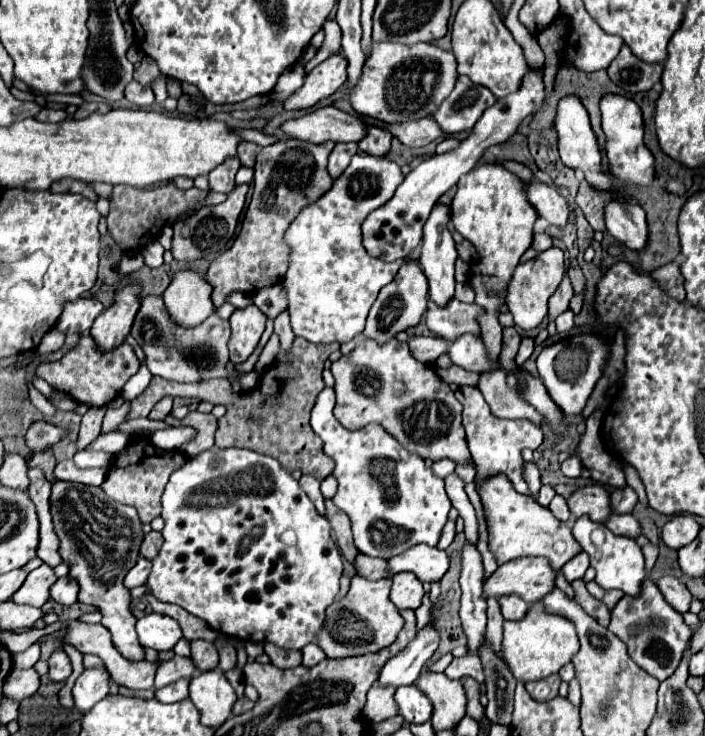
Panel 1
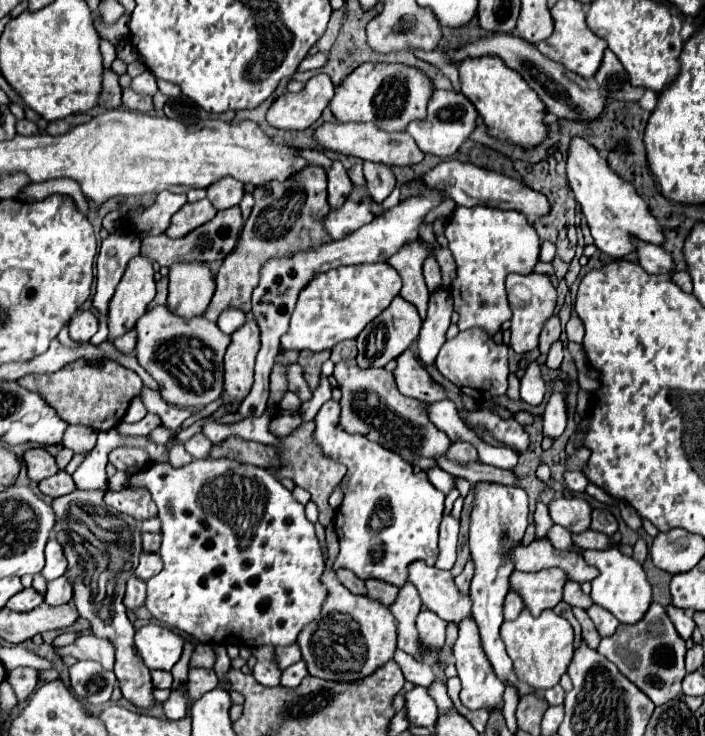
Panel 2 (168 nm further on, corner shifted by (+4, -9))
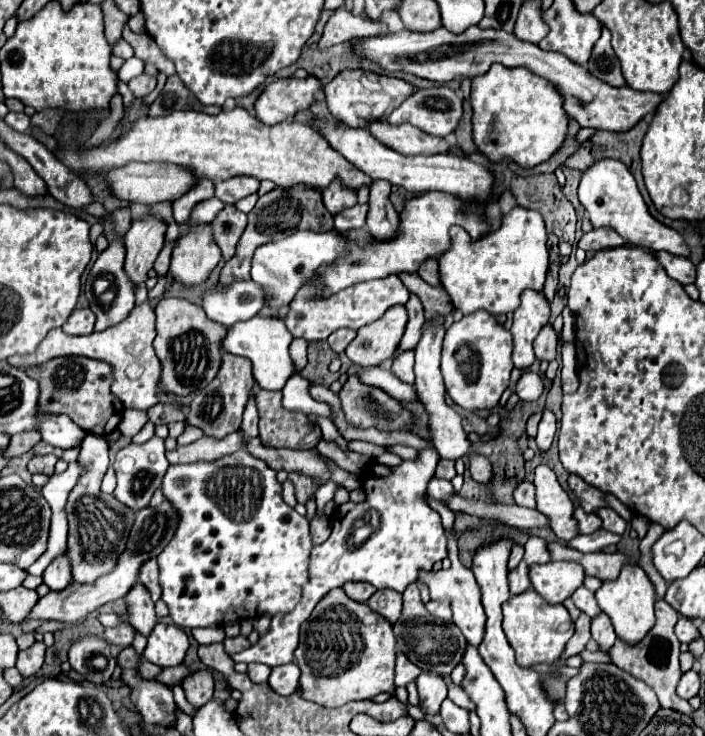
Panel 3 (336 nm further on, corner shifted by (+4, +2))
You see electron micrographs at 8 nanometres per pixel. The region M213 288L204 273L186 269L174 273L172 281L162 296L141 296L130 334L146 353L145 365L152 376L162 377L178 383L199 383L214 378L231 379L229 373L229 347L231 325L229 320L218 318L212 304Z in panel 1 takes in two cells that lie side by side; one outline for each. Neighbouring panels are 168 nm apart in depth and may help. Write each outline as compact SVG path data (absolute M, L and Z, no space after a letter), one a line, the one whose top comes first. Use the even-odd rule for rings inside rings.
M186 269L174 273L162 297L174 321L182 327L191 328L200 325L215 312L212 291L204 273Z
M141 296L130 334L146 353L145 365L152 376L178 383L199 383L214 378L231 379L229 373L229 347L231 325L229 320L218 318L216 312L200 325L187 328L174 321L162 296Z

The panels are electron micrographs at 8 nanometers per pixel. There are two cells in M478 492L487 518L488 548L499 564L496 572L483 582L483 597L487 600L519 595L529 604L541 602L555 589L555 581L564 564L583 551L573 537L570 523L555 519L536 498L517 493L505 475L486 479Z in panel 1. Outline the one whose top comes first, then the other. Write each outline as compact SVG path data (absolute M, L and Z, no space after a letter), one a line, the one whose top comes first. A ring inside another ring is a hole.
M505 475L486 479L478 488L488 525L488 548L498 564L521 557L543 557L553 569L562 570L570 558L581 553L582 547L574 539L570 523L555 519L552 512L536 502L536 498L514 490Z
M521 557L499 564L496 572L483 582L483 597L500 598L505 595L519 595L526 603L541 602L555 589L555 581L560 571L553 569L548 559L543 557Z

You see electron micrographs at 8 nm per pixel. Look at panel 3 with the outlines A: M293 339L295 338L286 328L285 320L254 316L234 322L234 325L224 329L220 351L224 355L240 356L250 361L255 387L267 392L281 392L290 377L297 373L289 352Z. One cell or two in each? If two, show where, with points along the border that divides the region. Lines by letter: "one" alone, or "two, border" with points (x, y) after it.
A: one

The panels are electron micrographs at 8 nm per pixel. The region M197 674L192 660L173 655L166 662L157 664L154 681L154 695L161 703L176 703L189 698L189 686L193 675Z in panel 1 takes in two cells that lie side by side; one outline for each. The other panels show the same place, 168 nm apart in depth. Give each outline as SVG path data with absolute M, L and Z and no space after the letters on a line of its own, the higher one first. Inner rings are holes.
M173 655L173 658L168 659L166 662L157 664L154 688L161 689L165 685L170 685L170 683L175 683L180 679L192 678L195 674L197 674L197 670L192 660Z
M183 678L170 685L165 685L161 689L155 689L155 698L166 704L183 701L183 699L189 698L190 682L191 678Z

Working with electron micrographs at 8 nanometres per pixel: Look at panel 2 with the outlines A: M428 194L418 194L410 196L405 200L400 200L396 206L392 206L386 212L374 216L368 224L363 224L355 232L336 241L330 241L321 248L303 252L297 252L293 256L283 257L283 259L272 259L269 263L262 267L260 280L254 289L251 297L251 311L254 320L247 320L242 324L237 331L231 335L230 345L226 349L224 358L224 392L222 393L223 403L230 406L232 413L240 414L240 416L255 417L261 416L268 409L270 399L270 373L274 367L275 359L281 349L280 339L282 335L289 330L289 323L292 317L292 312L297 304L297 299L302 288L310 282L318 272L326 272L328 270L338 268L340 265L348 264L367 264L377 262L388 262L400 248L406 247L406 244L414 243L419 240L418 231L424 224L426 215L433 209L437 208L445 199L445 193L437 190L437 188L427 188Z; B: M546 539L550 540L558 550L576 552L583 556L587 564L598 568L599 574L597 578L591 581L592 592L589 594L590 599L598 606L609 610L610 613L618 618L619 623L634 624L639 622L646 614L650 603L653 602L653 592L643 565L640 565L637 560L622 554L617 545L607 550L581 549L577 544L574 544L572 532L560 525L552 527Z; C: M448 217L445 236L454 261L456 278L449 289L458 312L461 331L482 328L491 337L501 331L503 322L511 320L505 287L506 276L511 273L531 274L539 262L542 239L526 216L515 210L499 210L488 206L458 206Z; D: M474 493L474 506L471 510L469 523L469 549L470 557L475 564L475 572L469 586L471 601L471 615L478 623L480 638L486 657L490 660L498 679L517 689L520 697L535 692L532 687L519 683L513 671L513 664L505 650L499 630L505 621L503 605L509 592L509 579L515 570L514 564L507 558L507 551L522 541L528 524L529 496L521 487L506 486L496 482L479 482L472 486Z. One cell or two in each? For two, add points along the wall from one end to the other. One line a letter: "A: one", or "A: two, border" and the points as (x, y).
A: two, border (254, 319), (260, 334), (260, 346), (253, 362), (253, 382), (235, 411)
B: one
C: one
D: one

